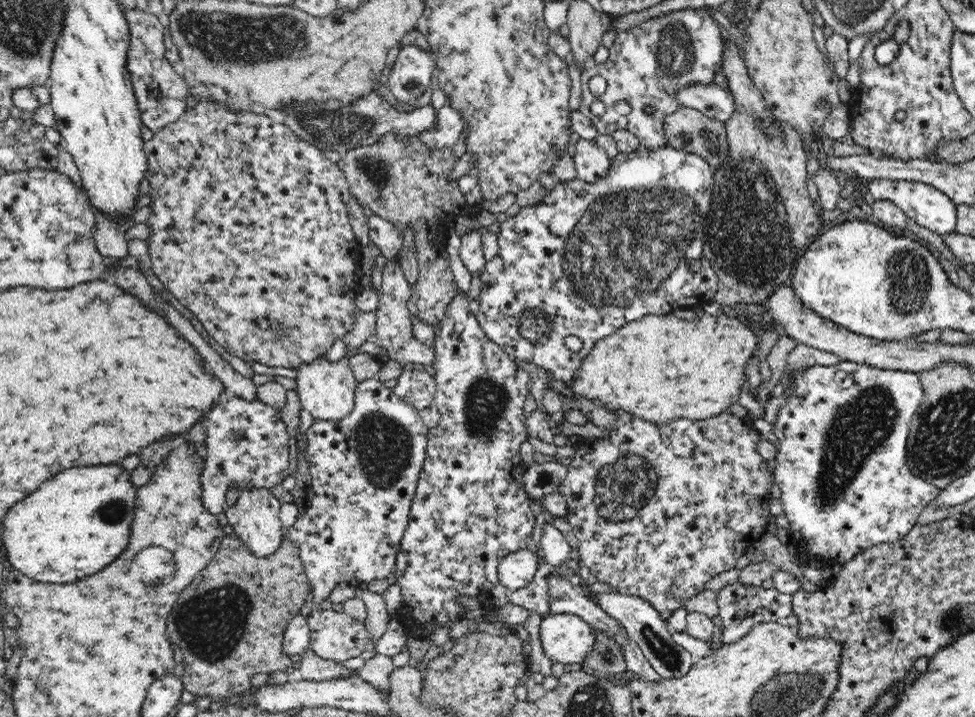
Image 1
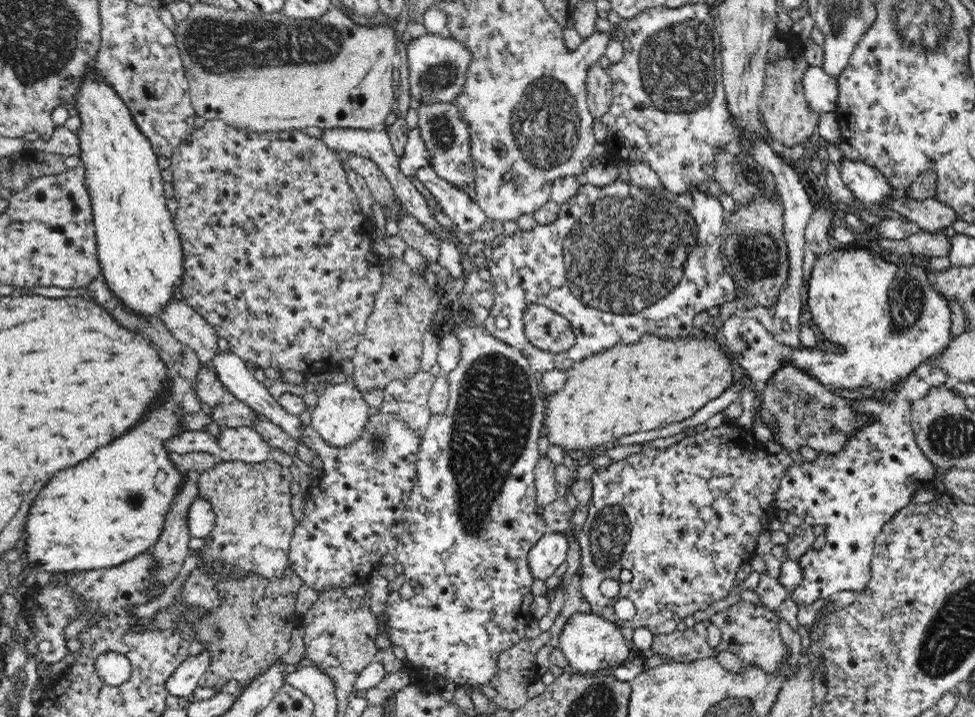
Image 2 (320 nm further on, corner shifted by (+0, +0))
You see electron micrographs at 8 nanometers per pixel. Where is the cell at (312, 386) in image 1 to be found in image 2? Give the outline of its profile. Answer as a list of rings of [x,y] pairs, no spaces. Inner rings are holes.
[[[349,381],[327,386],[318,392],[319,399],[311,413],[311,426],[332,447],[343,449],[361,437],[371,409],[363,399],[363,393]]]

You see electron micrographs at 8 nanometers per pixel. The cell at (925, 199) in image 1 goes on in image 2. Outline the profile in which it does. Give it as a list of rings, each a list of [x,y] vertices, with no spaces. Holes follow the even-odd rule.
[[[841,159],[838,164],[841,179],[856,199],[866,205],[884,202],[888,194],[896,190],[890,188],[886,177],[880,171],[867,166],[861,161]]]

